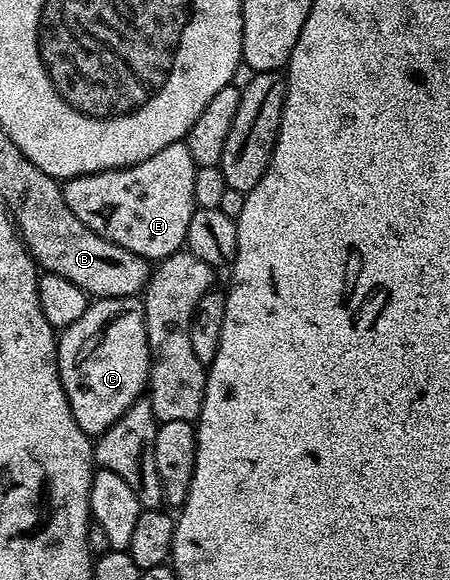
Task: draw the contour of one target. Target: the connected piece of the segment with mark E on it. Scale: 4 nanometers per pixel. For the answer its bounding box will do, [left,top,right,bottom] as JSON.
[63,141,198,260]

